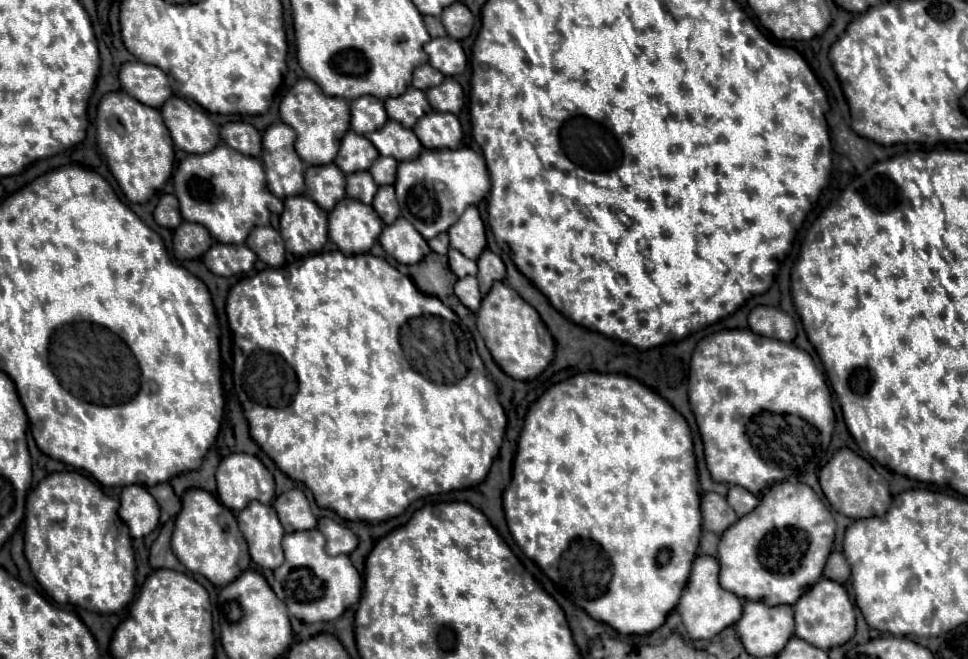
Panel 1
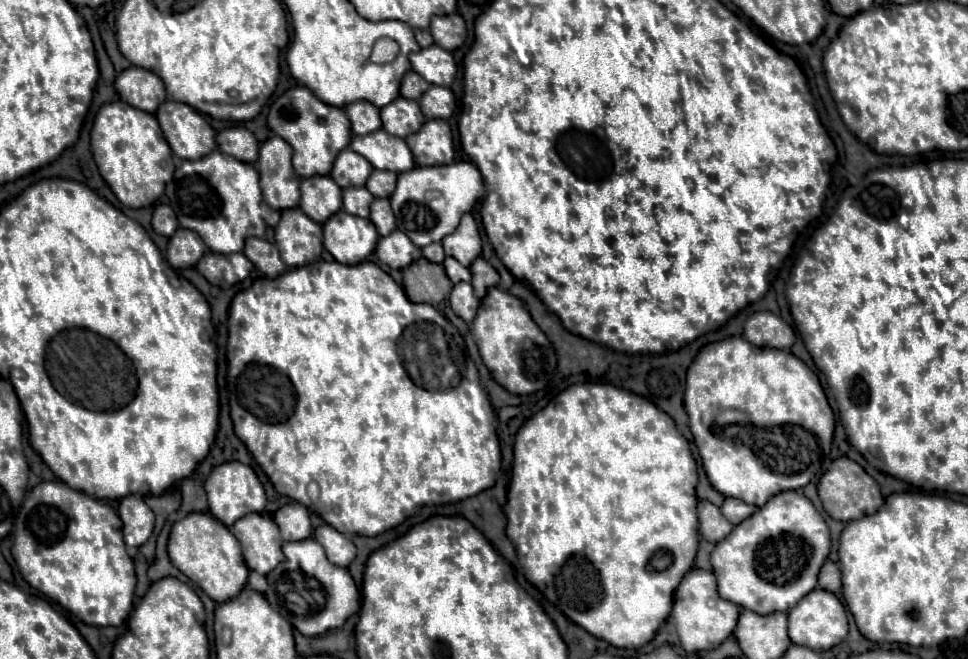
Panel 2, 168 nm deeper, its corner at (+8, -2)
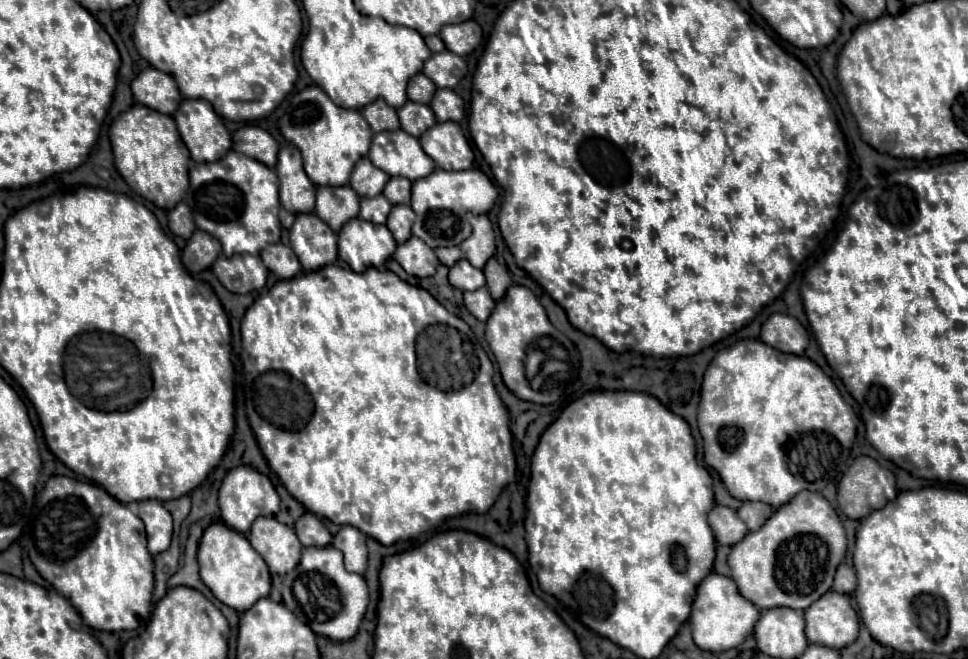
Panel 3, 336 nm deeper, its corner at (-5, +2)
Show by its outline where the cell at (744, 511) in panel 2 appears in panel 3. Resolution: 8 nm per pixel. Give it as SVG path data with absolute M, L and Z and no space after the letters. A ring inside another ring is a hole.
M744 502L742 508L738 510L738 516L742 518L742 522L746 522L750 532L762 528L762 524L766 522L766 518L770 518L770 514L774 514L774 508L764 502Z

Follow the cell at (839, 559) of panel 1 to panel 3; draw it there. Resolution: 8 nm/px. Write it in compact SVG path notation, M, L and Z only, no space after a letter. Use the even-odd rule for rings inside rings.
M846 564L838 566L832 590L840 592L840 594L852 594L854 588L856 588L856 574L854 574L854 570L850 566L846 566Z

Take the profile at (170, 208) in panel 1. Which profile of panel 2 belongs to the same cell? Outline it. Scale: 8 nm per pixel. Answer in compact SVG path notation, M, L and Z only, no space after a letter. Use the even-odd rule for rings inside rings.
M157 204L153 210L153 218L151 218L151 226L157 234L161 236L171 236L177 230L177 216L173 214L173 208L167 204Z

